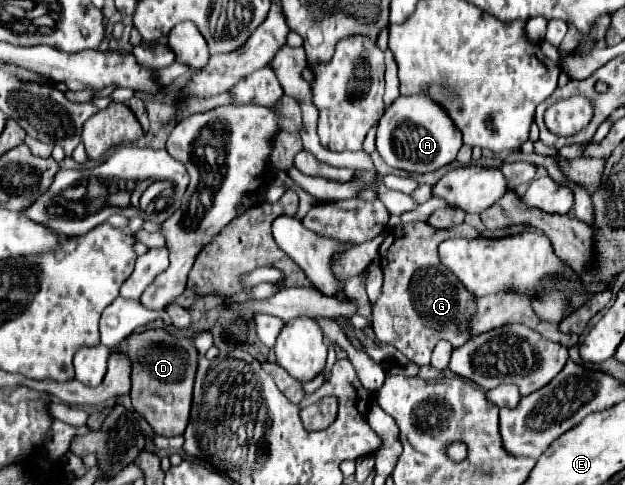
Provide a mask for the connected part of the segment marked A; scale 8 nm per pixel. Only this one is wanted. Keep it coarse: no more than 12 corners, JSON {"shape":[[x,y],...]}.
{"shape":[[401,95],[377,129],[393,169],[455,161],[463,135],[429,95]]}

